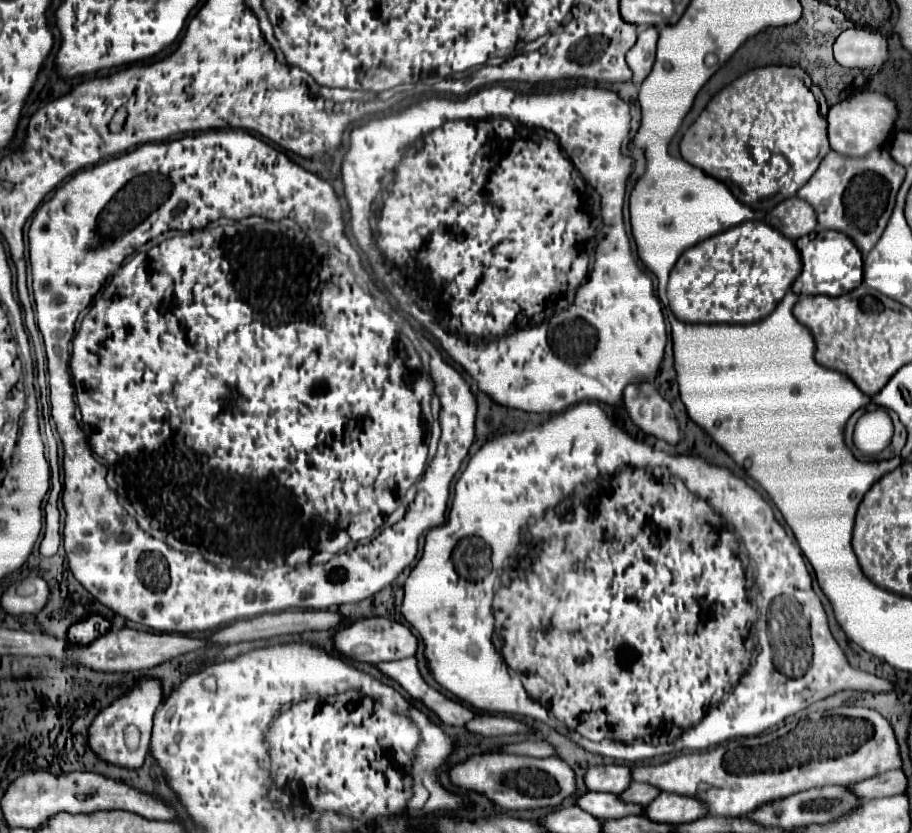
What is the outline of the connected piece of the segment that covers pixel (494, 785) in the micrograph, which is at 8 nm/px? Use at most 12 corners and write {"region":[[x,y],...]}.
{"region":[[472,755],[450,781],[500,809],[558,807],[576,791],[558,757]]}

